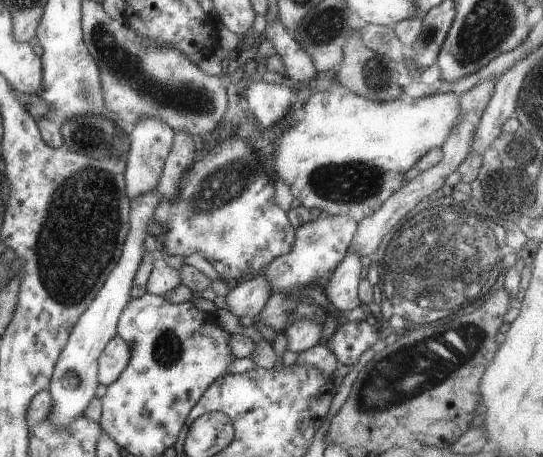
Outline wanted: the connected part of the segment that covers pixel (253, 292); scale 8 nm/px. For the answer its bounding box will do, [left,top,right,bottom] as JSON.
[225,273,270,319]

